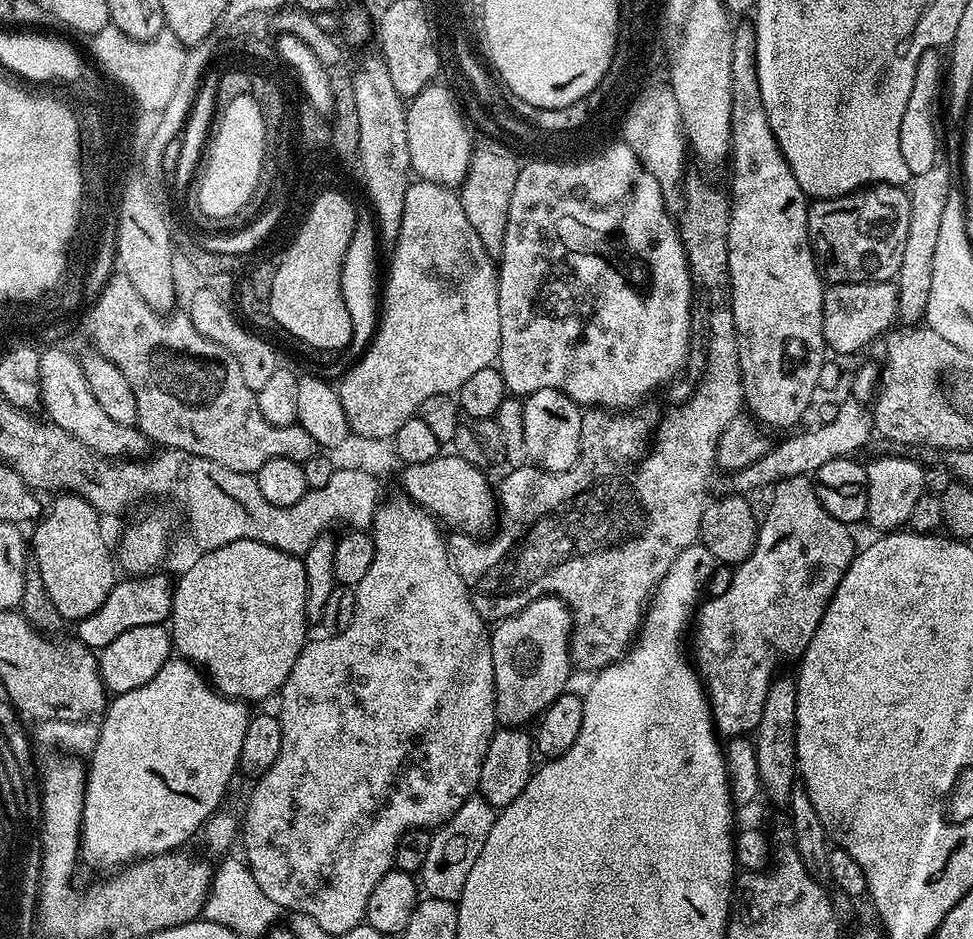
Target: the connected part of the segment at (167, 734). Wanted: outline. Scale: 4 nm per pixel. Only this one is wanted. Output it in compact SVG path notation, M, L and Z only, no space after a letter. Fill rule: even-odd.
M170 658L154 674L146 686L138 686L138 690L121 692L115 697L116 700L107 705L102 719L99 721L100 733L96 744L90 753L92 765L86 768L86 785L84 788L84 820L80 823L80 855L79 859L88 868L93 868L100 874L112 874L121 866L127 866L135 861L143 860L150 856L161 856L164 852L175 852L183 849L184 844L192 835L199 833L204 825L217 815L220 803L228 792L228 783L238 772L240 762L240 751L242 750L242 737L246 734L246 726L250 719L249 705L245 701L230 696L222 696L206 679L205 673L201 671L192 661L183 658Z

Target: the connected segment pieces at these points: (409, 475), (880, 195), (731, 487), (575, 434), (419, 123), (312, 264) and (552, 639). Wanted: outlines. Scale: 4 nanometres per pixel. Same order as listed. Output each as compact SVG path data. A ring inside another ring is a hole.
M441 454L430 458L430 462L404 464L402 470L404 473L400 476L400 484L404 487L403 495L420 505L437 521L445 525L448 523L449 529L467 532L475 537L493 531L498 520L498 496L477 465L455 454Z
M874 184L850 192L847 196L831 196L828 200L816 200L808 209L808 237L812 243L812 252L816 255L816 263L820 265L821 277L828 284L869 284L883 280L895 281L898 270L902 266L902 250L906 246L906 238L910 234L911 201L911 195L899 184Z
M864 364L856 372L852 380L852 396L856 400L843 401L840 404L840 412L834 420L821 423L813 432L804 432L801 436L792 436L781 444L773 443L762 458L758 458L750 466L731 473L727 477L727 491L732 494L752 494L755 488L767 489L783 482L786 478L795 476L811 477L826 462L837 460L843 456L851 457L856 451L874 436L872 423L872 409L868 403L875 397L880 382L881 369L872 364Z
M547 388L523 397L522 427L526 429L526 450L539 467L548 472L564 472L580 459L580 435L584 412L565 392Z
M447 83L426 85L406 104L406 142L410 150L412 172L421 180L445 186L460 186L471 164L474 144L468 133L469 121L455 100L453 89Z
M329 190L321 193L315 197L312 202L311 208L307 210L305 215L305 226L303 227L304 233L296 240L296 245L291 247L288 251L288 260L282 262L282 267L280 267L280 276L274 277L274 290L272 291L272 303L270 304L270 316L280 328L285 328L290 335L296 340L301 340L304 344L309 344L312 348L321 348L324 352L336 352L339 348L342 350L347 349L351 342L351 320L349 311L346 310L345 299L342 298L342 266L344 265L344 259L346 258L346 250L350 246L352 241L352 235L354 234L354 226L356 225L356 213L358 211L357 205L354 206L346 197L340 192L335 192L335 190Z
M543 596L530 606L507 616L491 629L492 665L494 666L494 690L496 691L496 723L505 728L528 726L540 717L569 687L568 675L574 672L570 655L572 635L572 611L557 596Z

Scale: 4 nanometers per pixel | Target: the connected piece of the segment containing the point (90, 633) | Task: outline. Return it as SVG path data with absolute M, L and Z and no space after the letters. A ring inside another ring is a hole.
M140 574L135 578L121 579L110 590L106 602L94 610L86 618L82 618L76 625L75 639L88 648L99 650L110 646L118 634L126 634L126 630L134 630L134 626L150 626L151 624L164 624L172 614L173 581L167 580L160 574Z

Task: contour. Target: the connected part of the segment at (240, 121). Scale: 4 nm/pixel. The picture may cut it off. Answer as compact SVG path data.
M251 94L234 98L220 118L218 138L207 145L209 161L198 193L201 213L210 212L208 220L212 222L227 221L227 212L236 216L245 211L245 200L256 185L263 135L263 110Z

